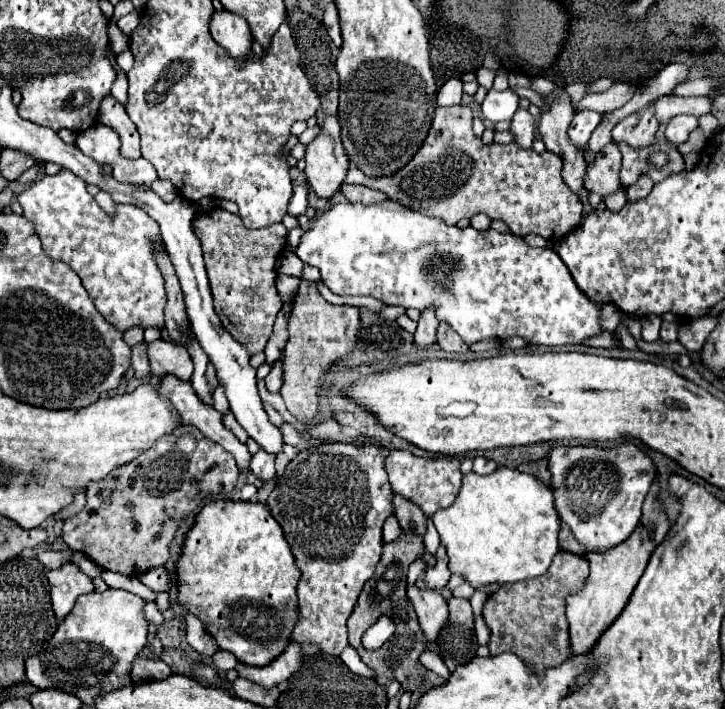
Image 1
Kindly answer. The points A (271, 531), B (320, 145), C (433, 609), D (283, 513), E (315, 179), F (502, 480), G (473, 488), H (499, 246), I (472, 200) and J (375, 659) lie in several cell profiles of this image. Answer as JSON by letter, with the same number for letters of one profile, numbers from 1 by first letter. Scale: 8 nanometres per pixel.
{"A":1,"B":2,"C":3,"D":4,"E":2,"F":5,"G":5,"H":6,"I":7,"J":8}

